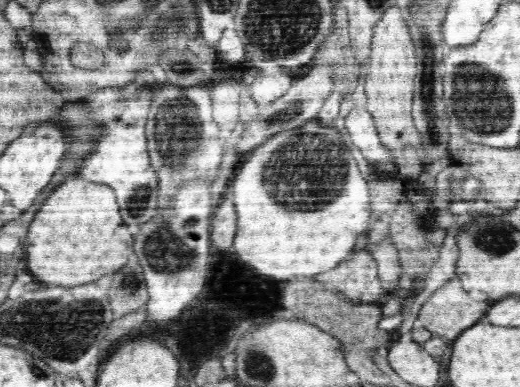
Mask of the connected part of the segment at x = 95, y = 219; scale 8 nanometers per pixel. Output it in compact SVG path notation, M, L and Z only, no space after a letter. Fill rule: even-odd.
M67 179L57 187L28 229L27 269L43 286L91 283L99 275L113 275L133 255L133 237L119 217L113 189L83 179Z

